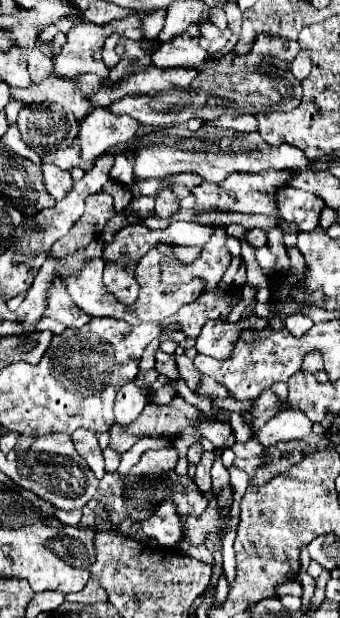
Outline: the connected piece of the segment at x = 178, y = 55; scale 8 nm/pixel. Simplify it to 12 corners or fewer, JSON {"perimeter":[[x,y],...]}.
{"perimeter":[[199,28],[163,42],[152,54],[159,68],[199,66],[207,50]]}

